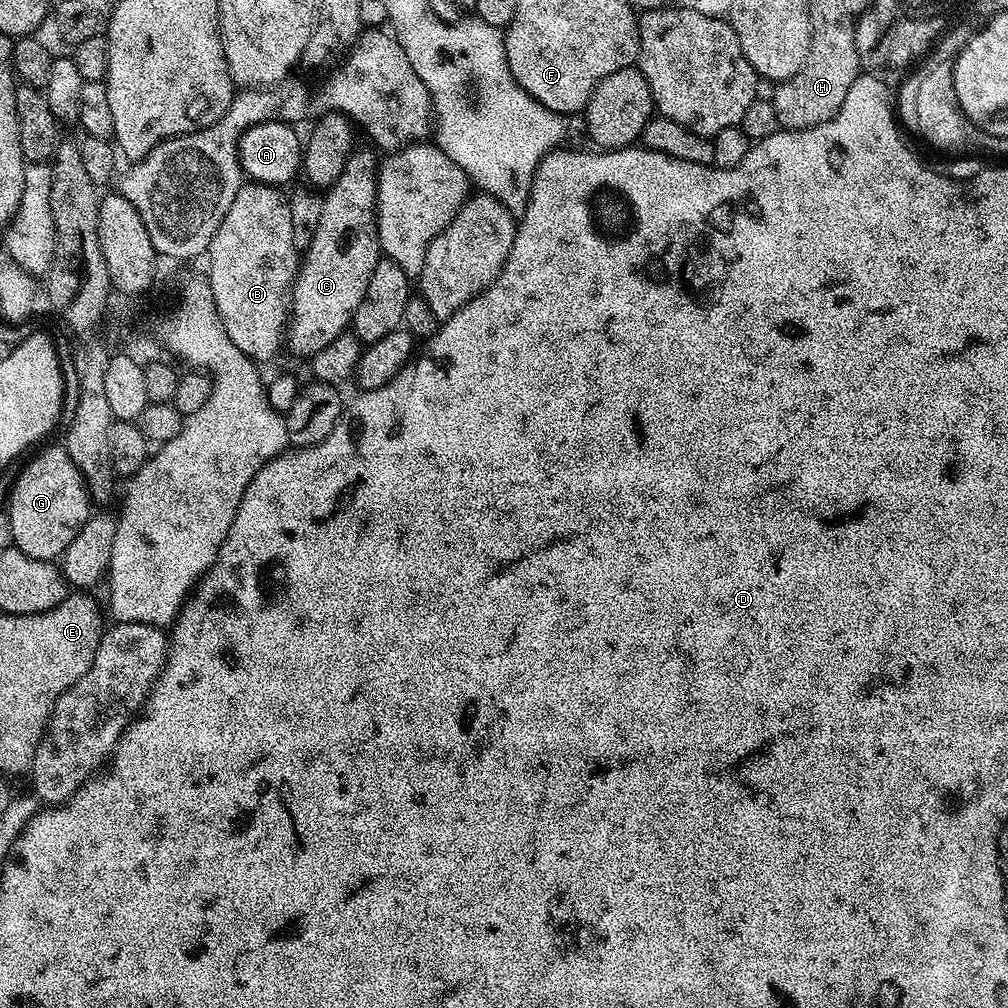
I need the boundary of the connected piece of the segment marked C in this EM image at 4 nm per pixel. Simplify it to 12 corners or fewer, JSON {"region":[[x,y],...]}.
{"region":[[377,153],[323,193],[296,273],[290,346],[349,331],[378,239]]}

